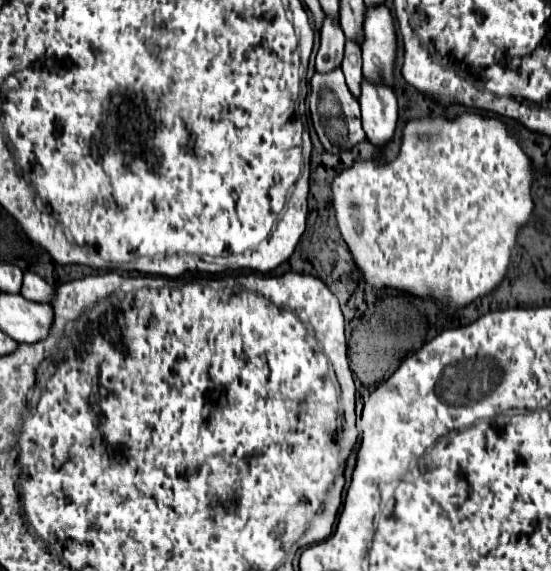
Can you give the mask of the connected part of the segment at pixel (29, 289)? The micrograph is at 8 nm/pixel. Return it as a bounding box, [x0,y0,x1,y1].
[21,272,55,304]

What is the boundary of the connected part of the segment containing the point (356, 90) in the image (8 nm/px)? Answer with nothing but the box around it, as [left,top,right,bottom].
[341,42,363,100]

